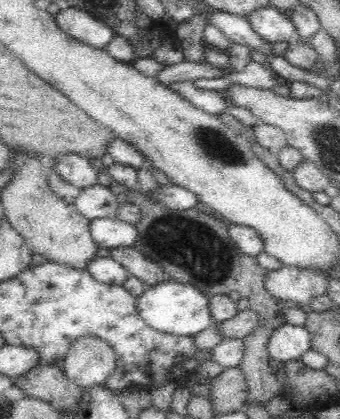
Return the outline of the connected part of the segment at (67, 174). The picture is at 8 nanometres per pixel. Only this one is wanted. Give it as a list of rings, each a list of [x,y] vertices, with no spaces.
[[[76,153],[58,155],[53,161],[53,170],[66,182],[81,190],[96,184],[101,176],[92,166],[91,159]]]

